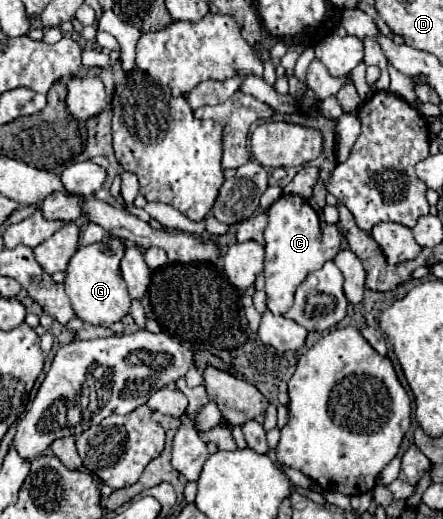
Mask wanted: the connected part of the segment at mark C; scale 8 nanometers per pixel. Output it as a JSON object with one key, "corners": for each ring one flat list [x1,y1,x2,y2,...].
{"corners":[[282,195,268,207,266,215,266,305,272,313,282,315,288,311,288,307,292,307,296,287,306,279,306,275,334,259,334,255,340,251,342,237,335,224,327,224,326,229,320,229,316,211,306,199,300,199,300,195]]}

